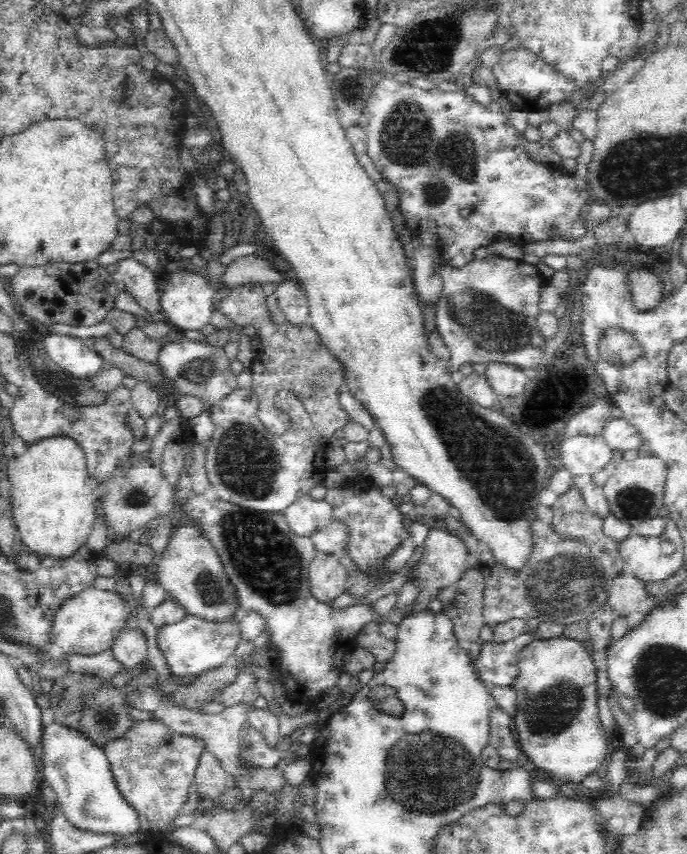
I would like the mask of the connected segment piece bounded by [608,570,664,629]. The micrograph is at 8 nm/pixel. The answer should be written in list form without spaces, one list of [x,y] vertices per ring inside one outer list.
[[[627,570],[609,582],[609,602],[615,616],[622,615],[629,629],[635,628],[641,620],[658,607],[664,598],[651,596],[645,590],[642,580]]]

